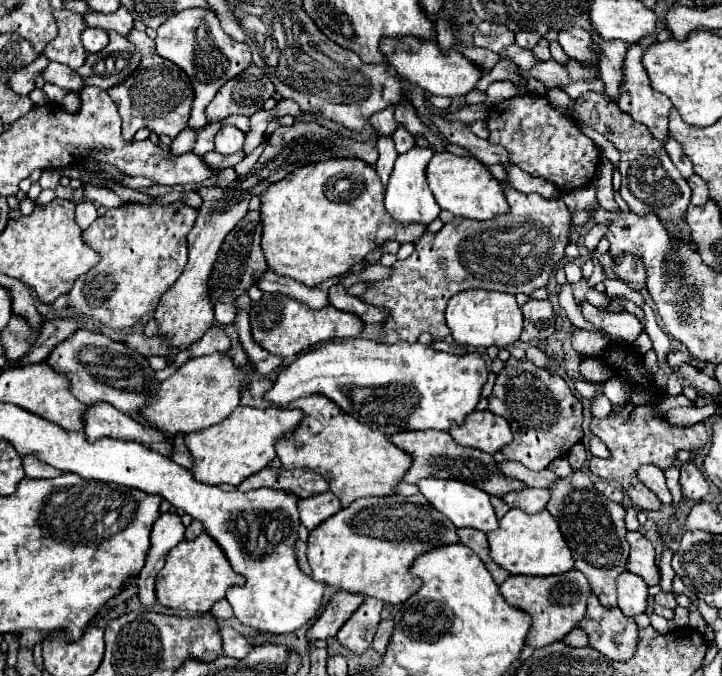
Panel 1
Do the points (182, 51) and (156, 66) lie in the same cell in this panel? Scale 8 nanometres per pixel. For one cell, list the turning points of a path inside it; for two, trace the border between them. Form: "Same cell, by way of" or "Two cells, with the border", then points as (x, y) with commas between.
Two cells, with the border (154, 39), (157, 53), (183, 69), (189, 78), (190, 84), (193, 86), (194, 99), (188, 127)

